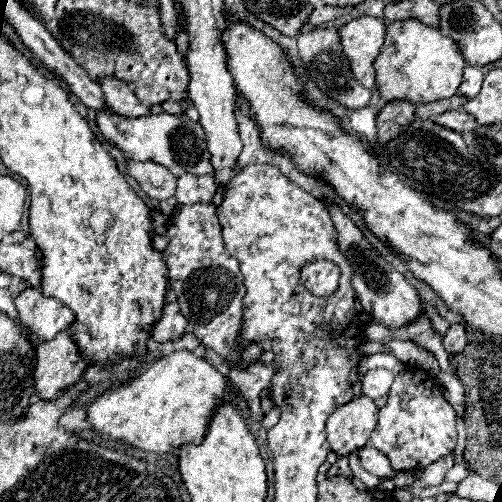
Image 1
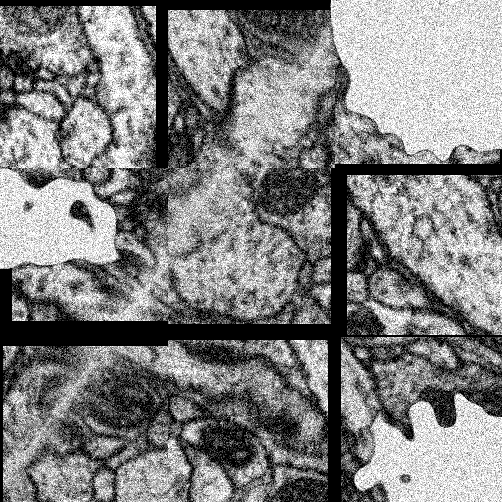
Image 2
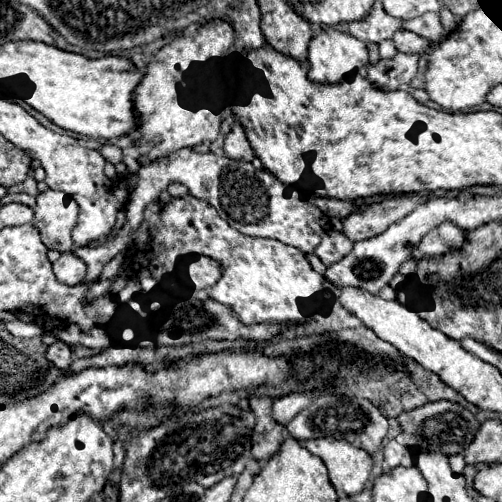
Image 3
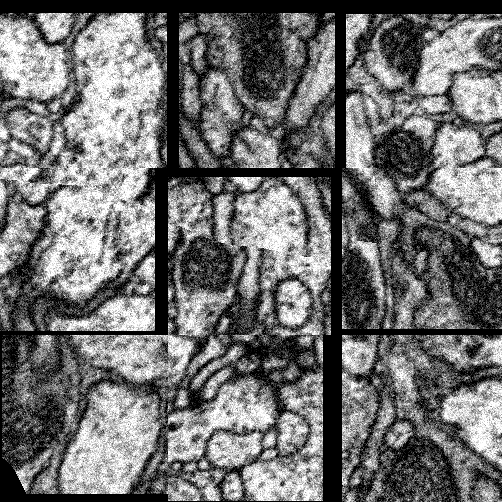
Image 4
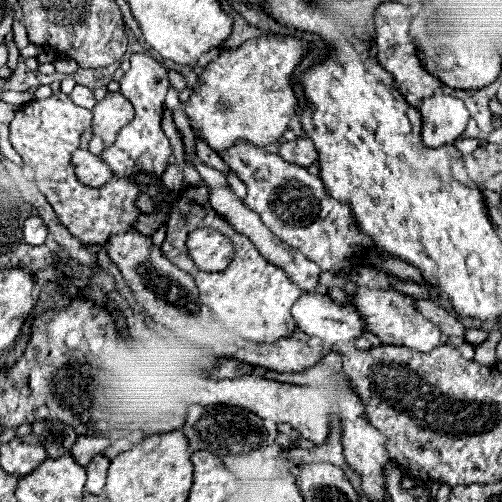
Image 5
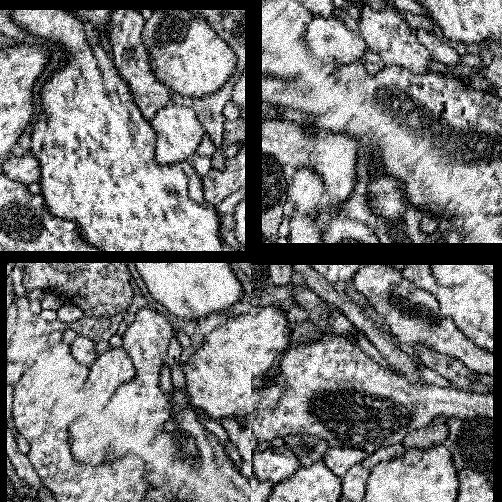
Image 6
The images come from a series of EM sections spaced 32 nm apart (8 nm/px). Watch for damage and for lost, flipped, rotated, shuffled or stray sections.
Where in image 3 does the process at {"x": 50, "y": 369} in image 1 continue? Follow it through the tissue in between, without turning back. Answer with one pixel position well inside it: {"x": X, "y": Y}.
{"x": 285, "y": 31}

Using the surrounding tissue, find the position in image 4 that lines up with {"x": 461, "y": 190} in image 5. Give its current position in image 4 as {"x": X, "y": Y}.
{"x": 69, "y": 132}

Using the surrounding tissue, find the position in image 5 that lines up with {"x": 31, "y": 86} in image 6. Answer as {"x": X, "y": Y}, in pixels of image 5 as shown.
{"x": 286, "y": 77}

